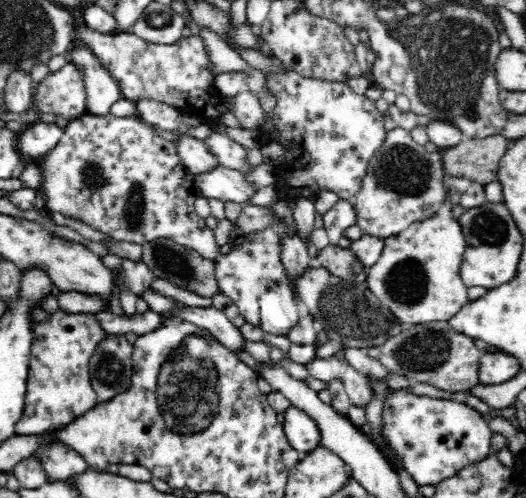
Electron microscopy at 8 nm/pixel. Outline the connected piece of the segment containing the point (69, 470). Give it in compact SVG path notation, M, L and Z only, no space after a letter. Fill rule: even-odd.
M48 445L44 449L38 449L34 456L40 458L44 471L52 482L66 482L88 471L85 459L65 445Z

